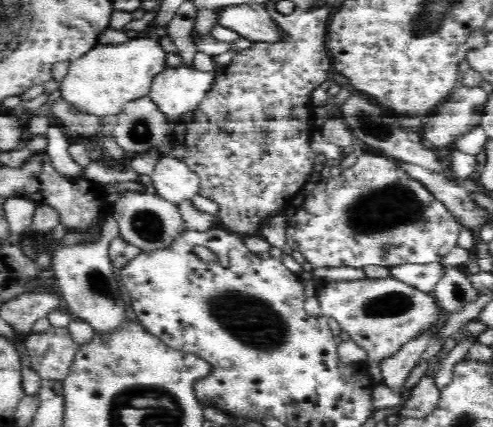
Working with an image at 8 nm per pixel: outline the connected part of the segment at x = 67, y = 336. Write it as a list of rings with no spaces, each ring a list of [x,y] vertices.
[[[51,326],[47,331],[30,332],[26,348],[30,355],[30,369],[40,377],[63,380],[79,344],[72,338],[69,327]]]

